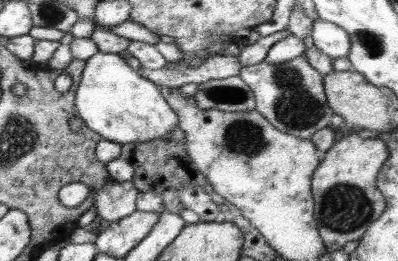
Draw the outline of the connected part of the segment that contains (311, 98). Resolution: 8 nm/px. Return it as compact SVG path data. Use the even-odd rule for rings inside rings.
M301 55L287 63L243 66L239 77L251 88L255 96L255 110L279 131L289 132L297 138L310 139L319 129L330 126L333 110L328 106L323 75Z

